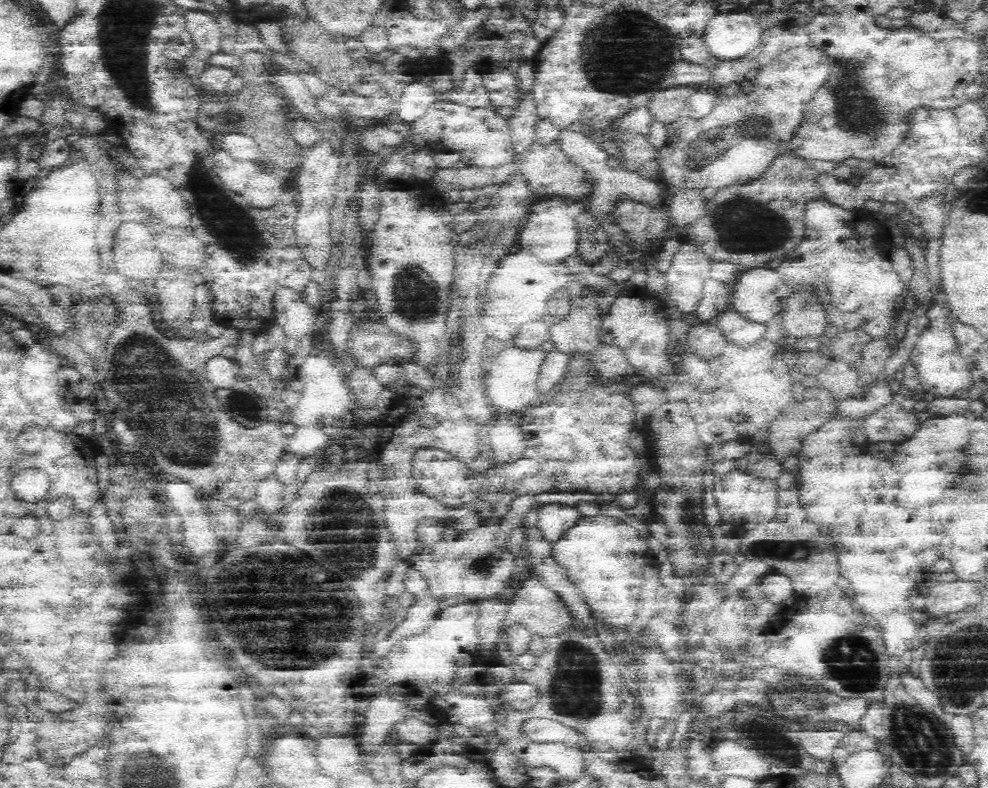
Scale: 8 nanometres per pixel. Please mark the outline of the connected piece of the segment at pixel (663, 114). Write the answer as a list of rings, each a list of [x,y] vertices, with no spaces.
[[[676,85],[657,90],[646,105],[653,119],[667,124],[683,115],[683,106],[688,97],[696,91],[696,85]]]

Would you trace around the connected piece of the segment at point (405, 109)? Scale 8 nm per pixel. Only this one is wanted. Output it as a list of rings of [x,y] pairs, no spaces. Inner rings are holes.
[[[412,82],[406,85],[401,97],[396,102],[397,112],[395,120],[412,124],[430,108],[438,94],[434,88],[424,82]]]

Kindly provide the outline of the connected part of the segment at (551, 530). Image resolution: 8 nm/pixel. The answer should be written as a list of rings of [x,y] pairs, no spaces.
[[[548,504],[538,510],[538,530],[549,543],[558,542],[570,528],[574,528],[582,514],[576,506]]]

